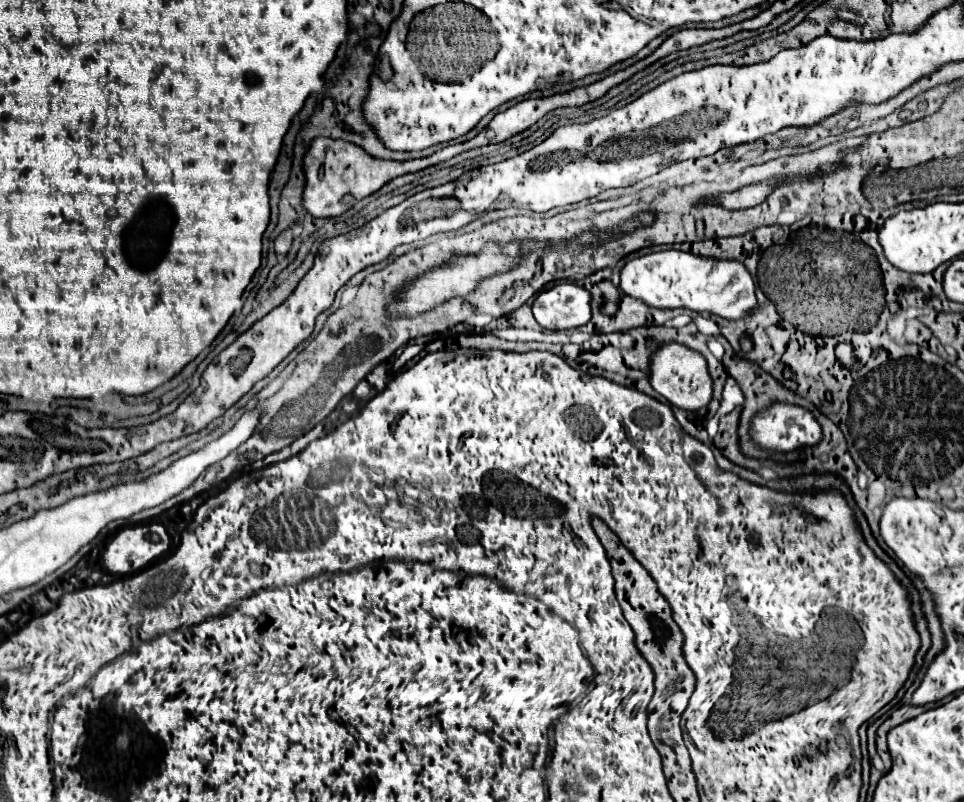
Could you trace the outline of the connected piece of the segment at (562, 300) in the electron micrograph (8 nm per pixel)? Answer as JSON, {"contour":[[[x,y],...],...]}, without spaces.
{"contour":[[[564,282],[540,292],[532,304],[532,312],[542,328],[570,330],[590,320],[590,302],[592,296],[586,288]]]}

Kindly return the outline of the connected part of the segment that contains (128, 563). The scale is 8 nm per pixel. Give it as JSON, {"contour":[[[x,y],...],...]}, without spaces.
{"contour":[[[136,524],[120,530],[102,554],[106,570],[132,574],[168,550],[170,536],[162,524]]]}

